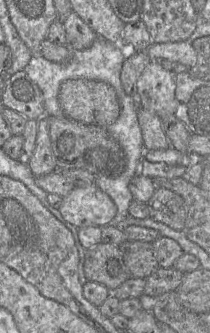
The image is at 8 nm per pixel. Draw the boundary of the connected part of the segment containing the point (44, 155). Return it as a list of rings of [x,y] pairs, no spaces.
[[[40,117],[35,150],[28,162],[35,177],[47,175],[56,171],[56,161],[50,141],[50,117]]]

